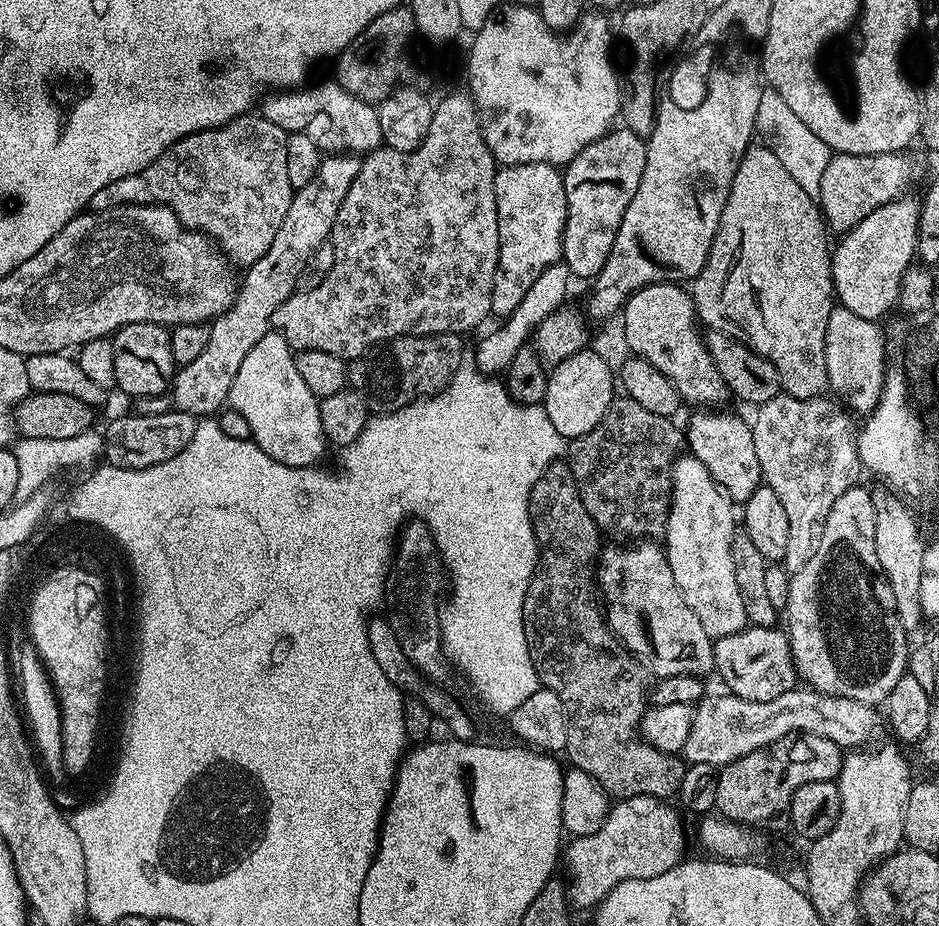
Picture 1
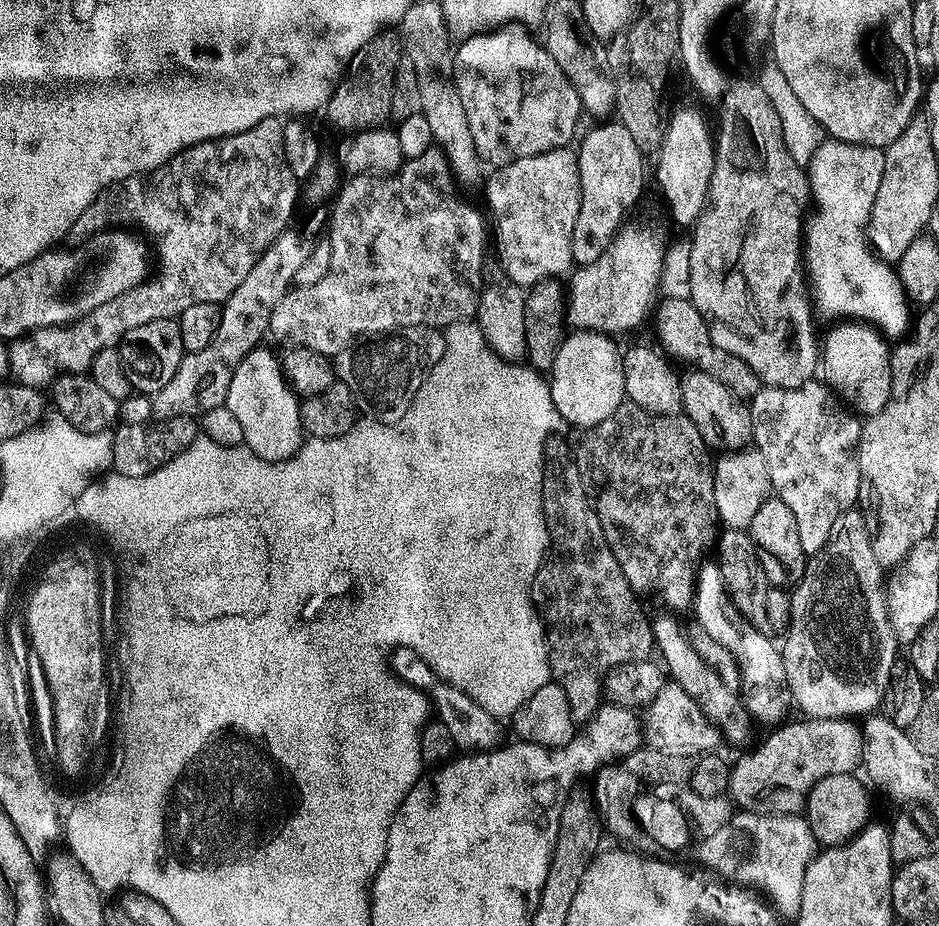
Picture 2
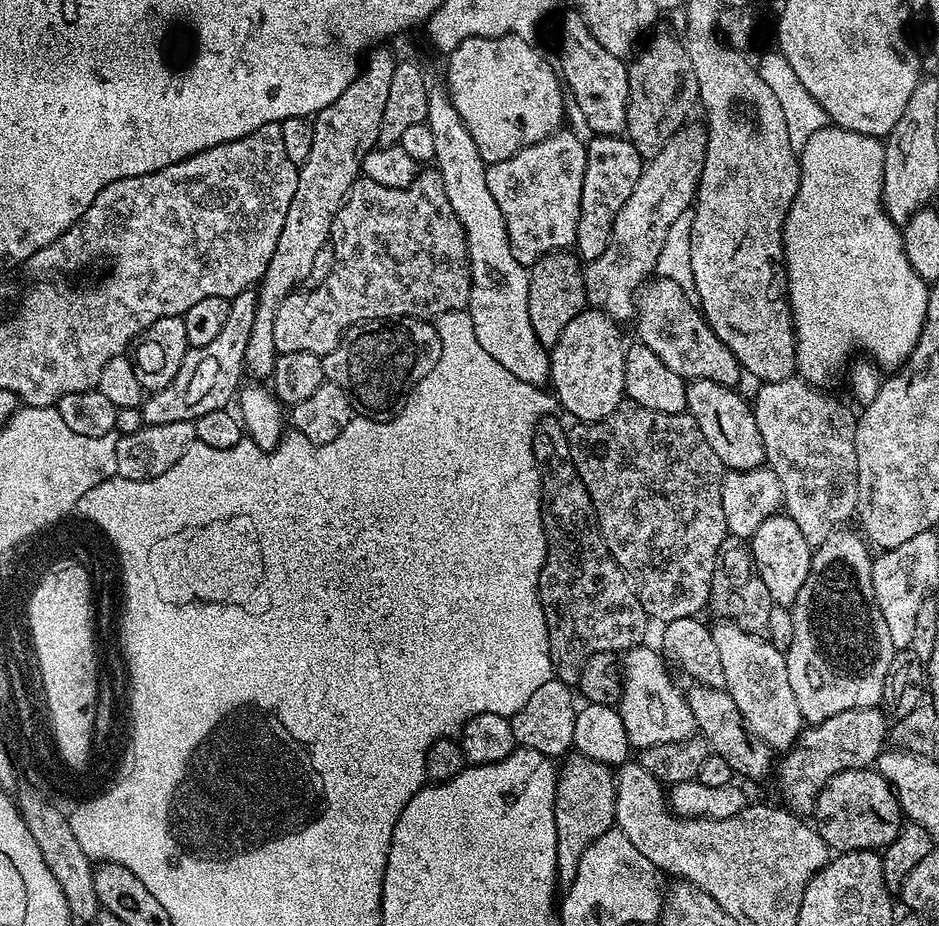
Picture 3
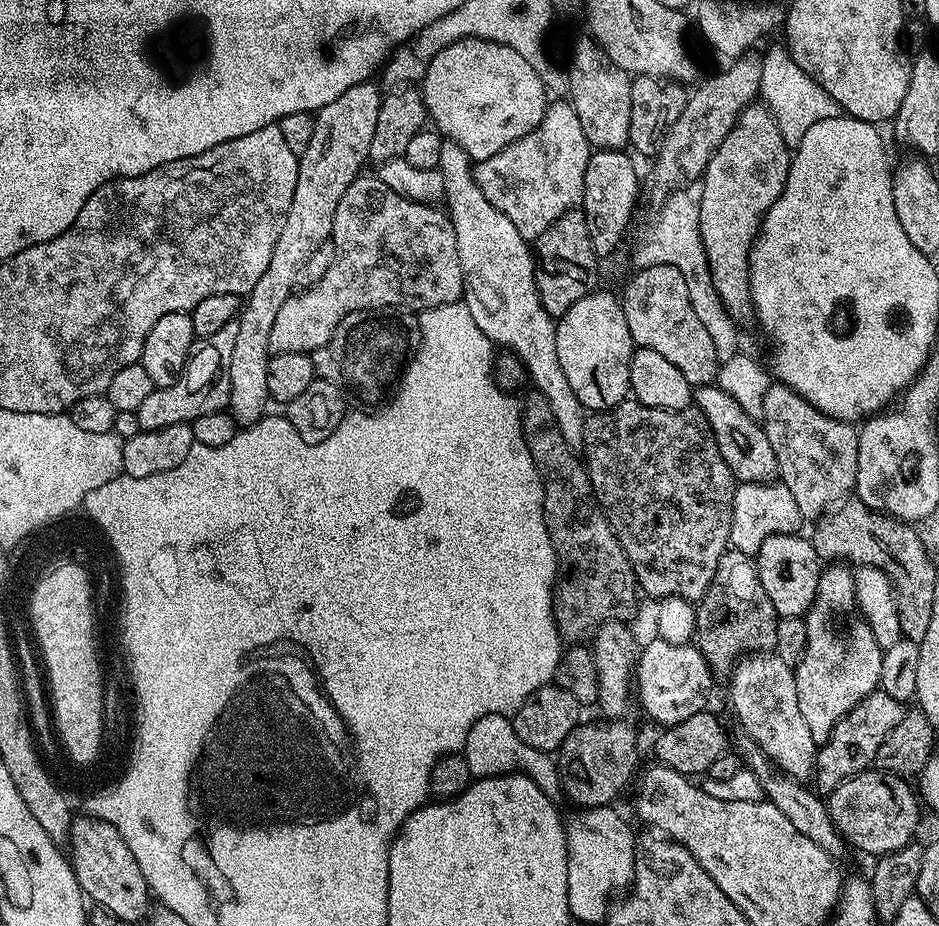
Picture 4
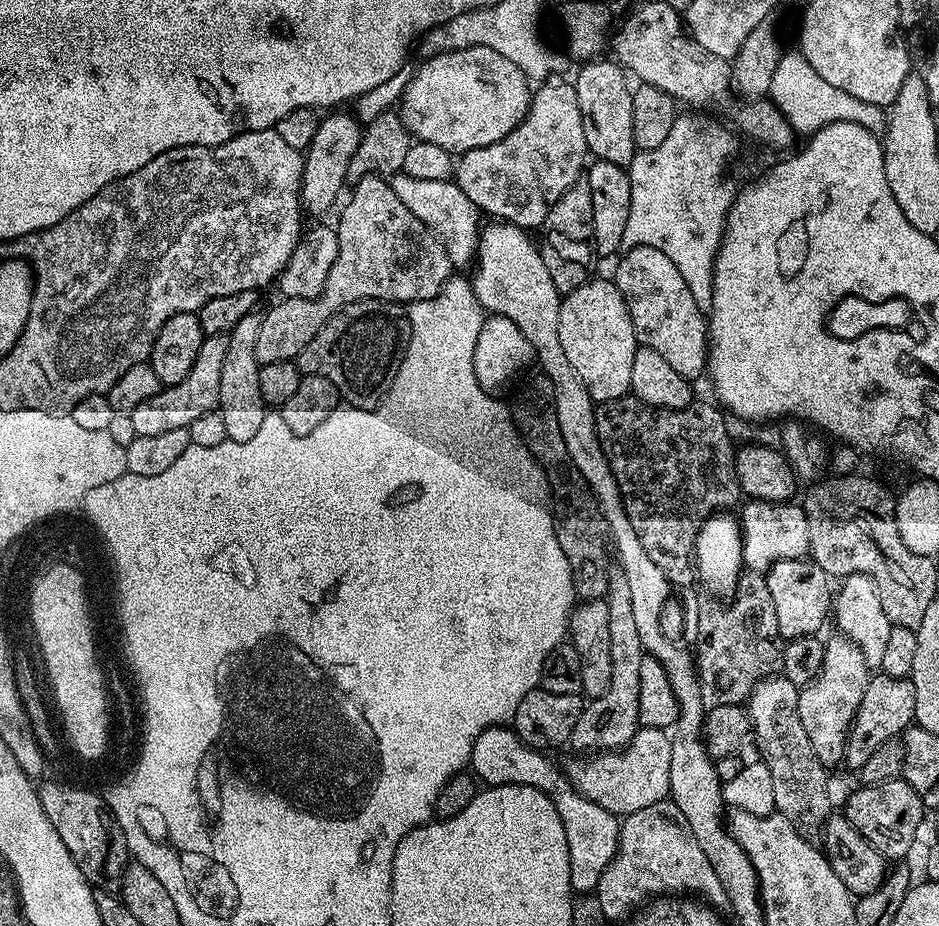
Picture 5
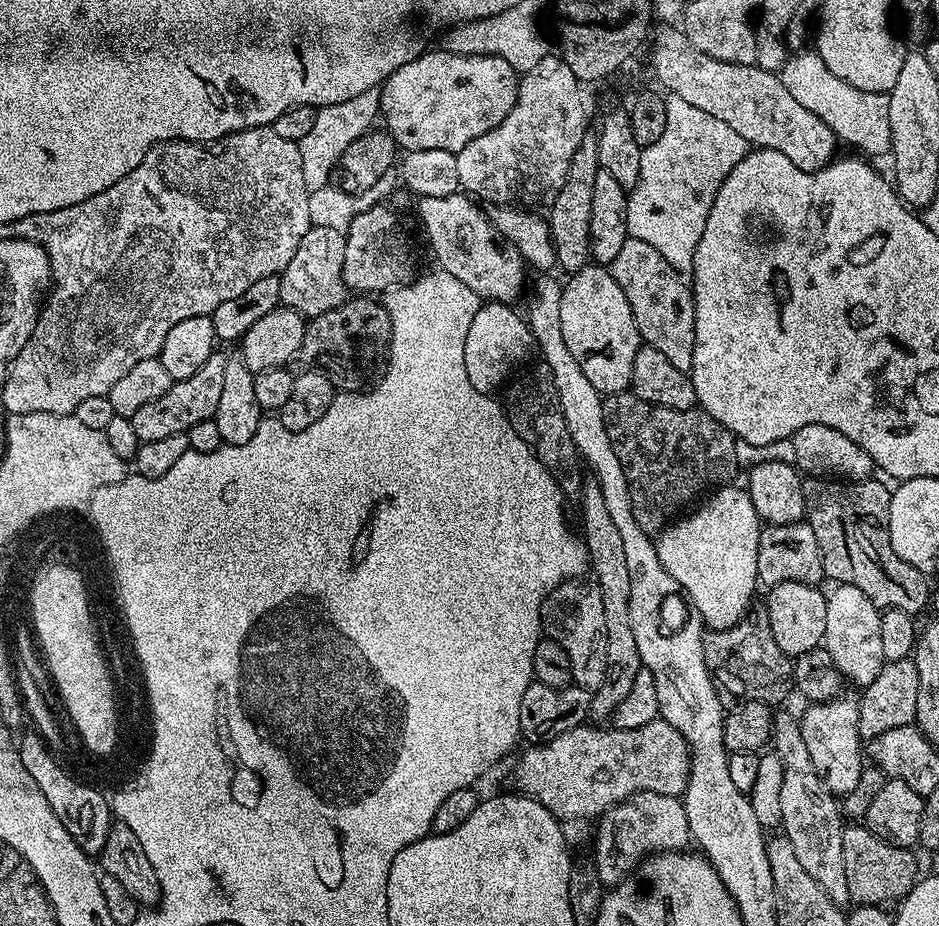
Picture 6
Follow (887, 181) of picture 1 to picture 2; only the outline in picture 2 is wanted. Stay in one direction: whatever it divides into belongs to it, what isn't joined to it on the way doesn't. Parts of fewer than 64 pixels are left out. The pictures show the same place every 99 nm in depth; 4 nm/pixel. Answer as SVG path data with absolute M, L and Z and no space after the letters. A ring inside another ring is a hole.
M831 138L825 139L823 144L820 144L819 150L815 154L815 158L812 164L808 168L808 186L810 189L811 199L814 201L814 212L816 208L816 218L811 219L810 229L806 238L806 258L812 273L814 286L818 288L818 294L816 293L816 300L818 308L824 312L829 312L830 315L836 316L832 318L853 318L855 321L869 322L874 325L881 333L884 333L887 337L900 338L909 331L910 328L910 316L908 320L908 307L903 287L900 284L898 276L889 268L882 260L878 259L870 251L870 245L868 243L868 237L866 235L868 230L868 219L870 218L870 210L874 206L874 198L878 194L878 186L882 186L882 174L884 173L884 149L883 148L871 148L870 146L862 146L861 144L851 144L850 142L842 142L841 140L833 140Z

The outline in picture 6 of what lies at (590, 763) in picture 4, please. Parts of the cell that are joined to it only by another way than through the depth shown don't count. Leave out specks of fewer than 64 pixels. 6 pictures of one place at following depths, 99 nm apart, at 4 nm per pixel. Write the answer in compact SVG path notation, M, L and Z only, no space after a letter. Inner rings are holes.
M594 478L583 481L578 503L580 503L580 528L584 531L582 539L584 547L588 550L588 564L590 569L592 568L593 574L591 573L591 575L594 577L598 590L602 590L602 610L606 617L606 678L602 678L602 686L598 686L598 690L592 693L592 711L590 713L593 721L604 722L607 721L604 720L607 716L609 719L615 713L618 702L622 702L622 698L626 698L626 694L630 694L630 686L634 686L634 678L638 678L638 670L642 665L638 654L638 642L634 642L634 625L630 623L630 570L626 567L622 533L614 526L614 521L611 520L606 506L606 498L602 498L602 490Z

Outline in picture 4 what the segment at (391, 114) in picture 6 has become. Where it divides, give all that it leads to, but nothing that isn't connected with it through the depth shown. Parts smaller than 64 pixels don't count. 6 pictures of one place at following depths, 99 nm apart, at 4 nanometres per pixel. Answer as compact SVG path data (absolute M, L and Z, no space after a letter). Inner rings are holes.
M482 38L459 40L446 46L442 54L434 54L434 58L428 61L428 73L424 75L422 91L424 108L428 111L428 120L434 125L435 131L445 141L462 146L473 162L490 158L498 154L498 150L506 150L510 142L526 138L526 134L533 132L538 122L542 122L550 103L542 78L534 66L530 66L530 62L518 54L518 50Z

